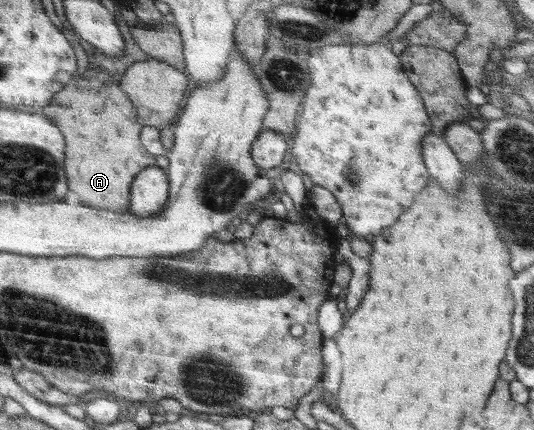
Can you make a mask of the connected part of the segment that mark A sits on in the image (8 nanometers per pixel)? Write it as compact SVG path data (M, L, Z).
M91 63L83 75L75 76L57 96L41 113L60 120L58 126L66 130L71 190L87 205L117 213L129 212L134 176L142 168L155 164L155 157L140 144L142 124L136 122L134 106L121 84L111 72Z

